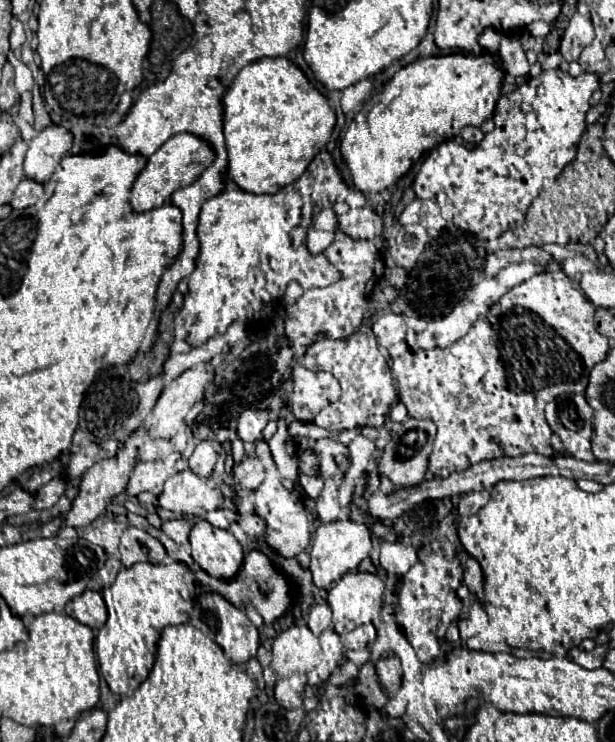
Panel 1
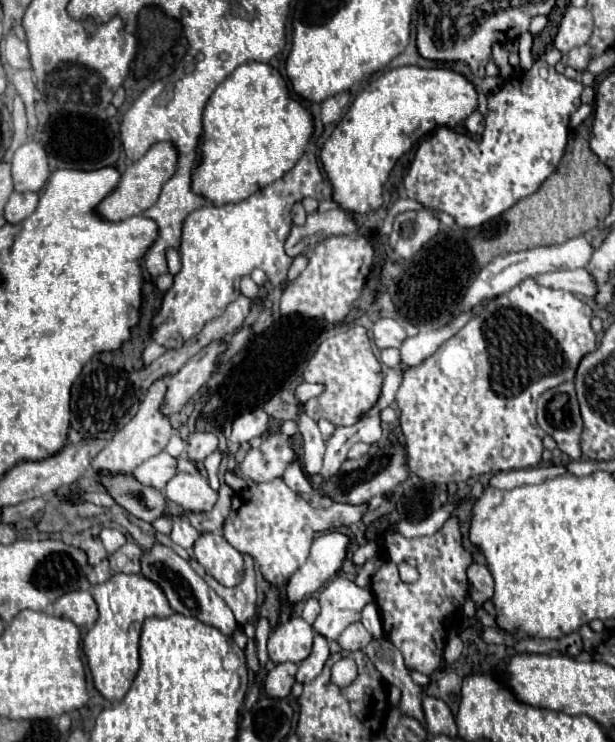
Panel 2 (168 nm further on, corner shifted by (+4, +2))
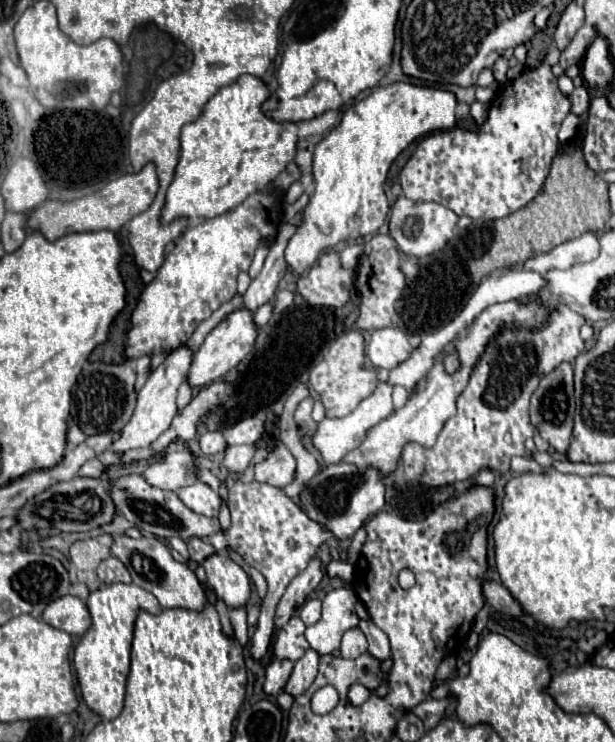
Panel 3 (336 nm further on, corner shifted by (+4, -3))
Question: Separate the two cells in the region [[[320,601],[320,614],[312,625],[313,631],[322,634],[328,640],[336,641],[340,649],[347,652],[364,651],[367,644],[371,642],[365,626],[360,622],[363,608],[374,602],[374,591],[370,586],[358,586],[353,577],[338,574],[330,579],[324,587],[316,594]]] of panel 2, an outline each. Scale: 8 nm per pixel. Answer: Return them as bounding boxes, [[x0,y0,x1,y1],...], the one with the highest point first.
[[312,574,374,641],[336,622,372,652]]

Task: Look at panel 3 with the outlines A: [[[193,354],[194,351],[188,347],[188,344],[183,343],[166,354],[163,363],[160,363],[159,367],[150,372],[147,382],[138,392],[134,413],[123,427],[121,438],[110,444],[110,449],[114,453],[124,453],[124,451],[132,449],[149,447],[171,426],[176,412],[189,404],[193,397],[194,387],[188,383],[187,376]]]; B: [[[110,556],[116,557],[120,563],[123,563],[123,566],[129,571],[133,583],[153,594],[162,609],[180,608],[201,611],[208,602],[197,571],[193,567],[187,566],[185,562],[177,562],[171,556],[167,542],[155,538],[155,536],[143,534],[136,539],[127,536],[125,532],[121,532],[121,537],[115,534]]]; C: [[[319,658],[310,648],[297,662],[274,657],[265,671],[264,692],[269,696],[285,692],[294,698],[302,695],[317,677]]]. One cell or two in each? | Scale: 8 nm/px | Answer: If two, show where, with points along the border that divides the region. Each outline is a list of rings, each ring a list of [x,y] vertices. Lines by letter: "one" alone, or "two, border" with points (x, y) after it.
A: two, border (186, 376), (177, 389), (175, 402), (178, 409)
B: one
C: two, border (294, 662), (290, 674), (282, 686), (282, 691)

